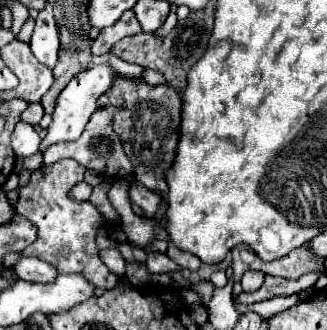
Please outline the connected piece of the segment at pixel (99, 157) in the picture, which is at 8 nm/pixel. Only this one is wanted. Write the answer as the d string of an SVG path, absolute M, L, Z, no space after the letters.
M106 106L106 108L98 108L90 122L86 124L86 130L82 132L82 136L74 142L60 142L60 144L54 144L50 148L46 148L44 152L44 164L54 164L58 160L64 160L64 158L72 158L76 162L80 162L84 168L88 170L96 170L98 174L102 176L128 176L132 174L132 164L130 160L126 158L124 150L122 150L122 142L118 140L118 134L112 130L112 116L114 116L116 108L114 106Z

